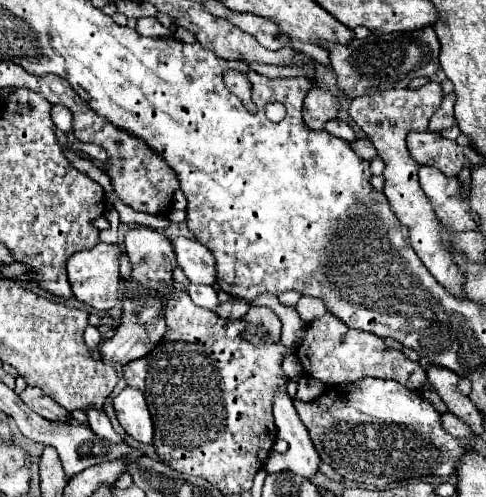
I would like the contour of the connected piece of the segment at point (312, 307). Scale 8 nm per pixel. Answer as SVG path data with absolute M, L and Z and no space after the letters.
M302 296L300 302L296 304L296 310L298 310L298 314L300 314L300 318L304 322L310 322L310 320L314 320L314 318L318 318L318 316L328 312L324 300L312 298L312 296Z

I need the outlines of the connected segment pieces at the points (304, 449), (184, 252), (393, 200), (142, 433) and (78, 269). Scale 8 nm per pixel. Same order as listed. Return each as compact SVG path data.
M284 386L274 390L274 420L278 438L284 438L290 448L286 454L270 454L264 468L268 472L290 470L298 476L312 478L318 472L318 452Z
M178 236L172 240L172 246L178 258L178 266L184 270L190 282L210 284L210 286L216 282L214 256L204 244L200 244L198 240Z
M430 82L418 90L384 90L384 92L372 92L364 94L360 98L354 98L350 104L350 116L352 120L368 134L370 142L374 142L378 156L384 160L386 170L386 186L384 194L398 216L402 224L410 228L410 238L412 238L412 248L420 256L420 260L426 264L430 274L446 286L452 294L464 296L462 294L462 278L458 278L458 270L454 270L454 262L446 258L446 252L442 250L442 242L438 242L438 218L430 206L430 200L426 194L422 194L422 188L418 184L418 162L412 160L408 148L406 148L406 134L410 130L424 132L432 114L438 110L442 102L442 88L436 82Z
M126 386L116 398L114 398L114 410L118 416L120 426L142 444L152 444L154 440L154 426L152 416L148 410L148 404L140 390Z
M96 244L90 250L82 250L76 252L74 256L70 256L68 260L68 280L72 286L74 296L98 310L110 310L116 300L118 300L118 282L120 282L120 272L118 272L118 256L120 256L120 248L116 244Z

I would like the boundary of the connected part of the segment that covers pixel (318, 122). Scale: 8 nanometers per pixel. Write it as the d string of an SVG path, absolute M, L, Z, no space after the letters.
M316 84L308 92L304 100L304 122L312 130L322 130L328 120L338 118L338 112L340 112L340 100L338 96L334 96L332 90L326 90L320 84Z

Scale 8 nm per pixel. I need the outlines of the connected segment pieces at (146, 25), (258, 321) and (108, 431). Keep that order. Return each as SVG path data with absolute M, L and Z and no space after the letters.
M150 16L150 18L138 18L136 32L140 32L142 36L156 36L156 38L174 36L174 34L172 34L166 26L162 26L154 16Z
M250 306L244 320L250 324L246 332L242 332L244 338L250 338L252 342L280 342L280 320L268 306Z
M86 410L88 414L88 426L94 434L98 434L100 440L106 440L106 442L112 442L112 444L122 444L124 438L112 428L108 416L102 412L102 410Z

